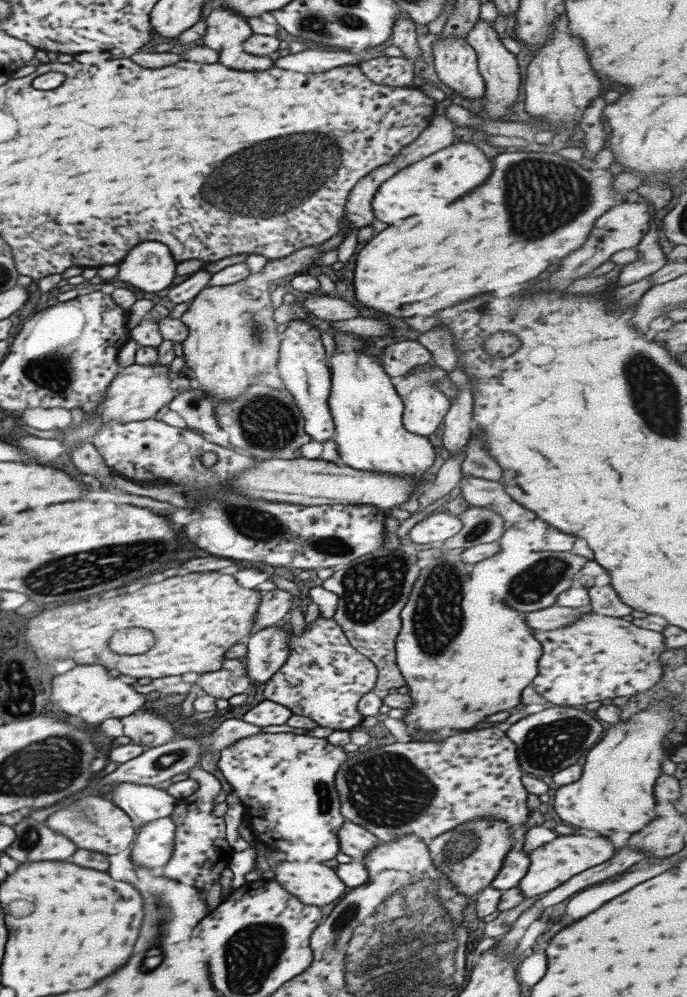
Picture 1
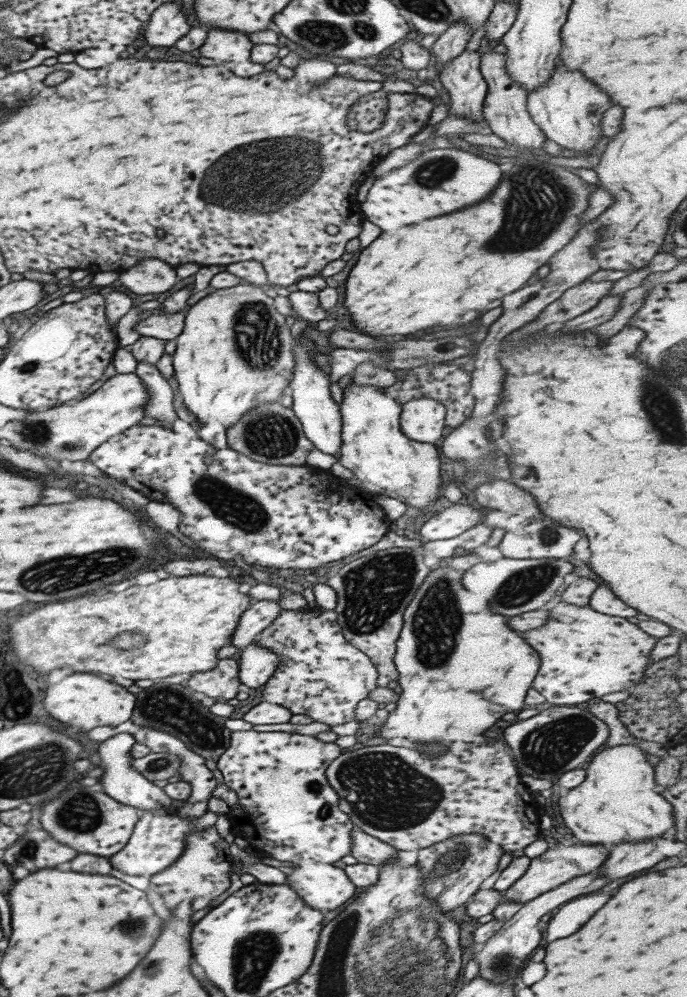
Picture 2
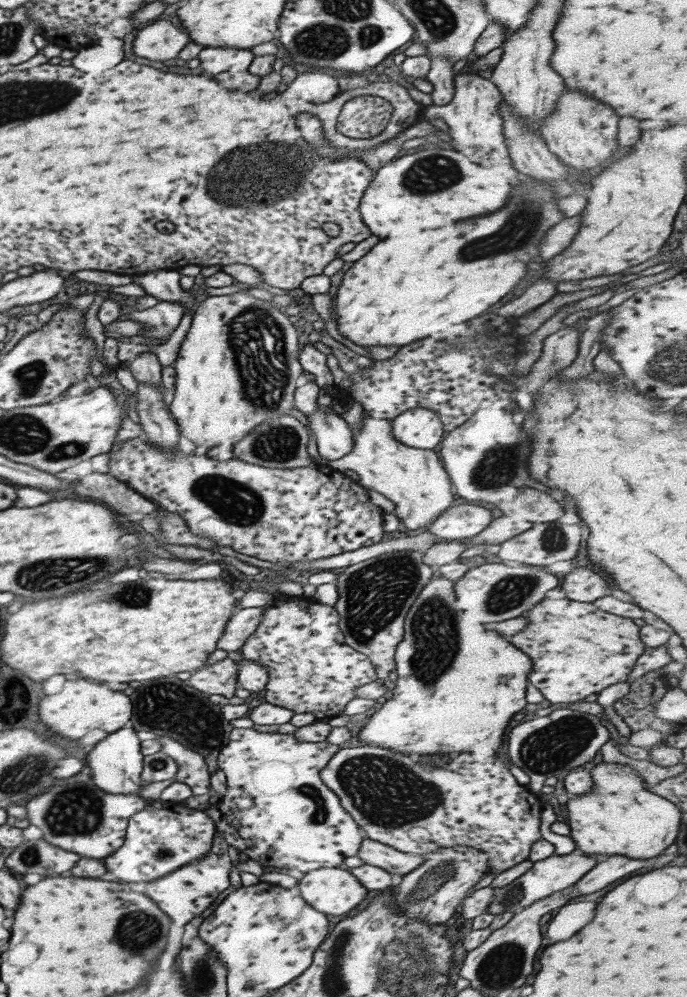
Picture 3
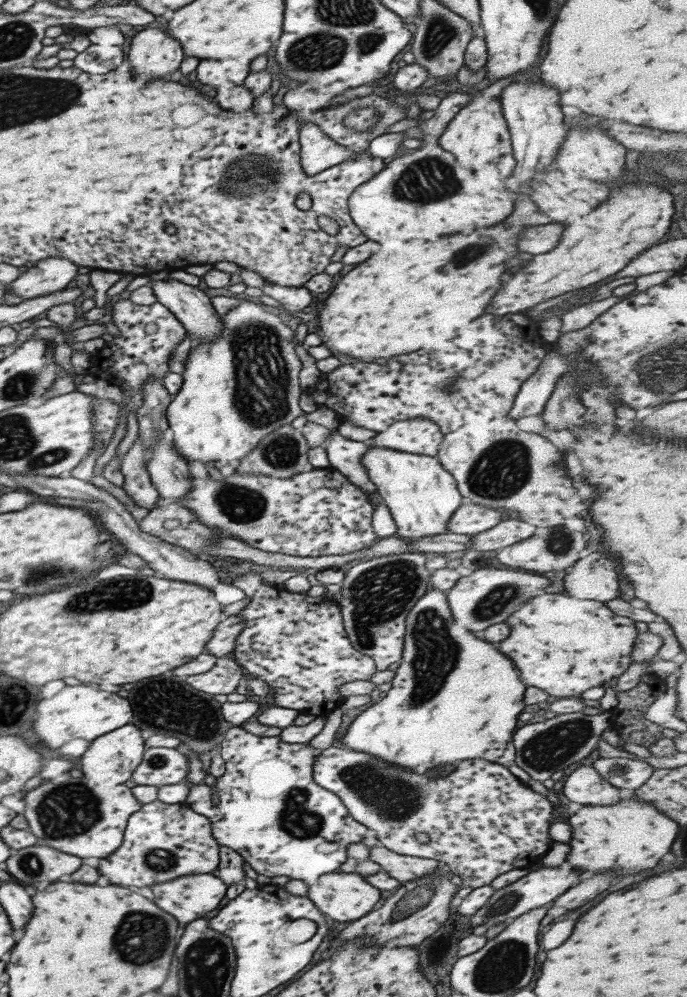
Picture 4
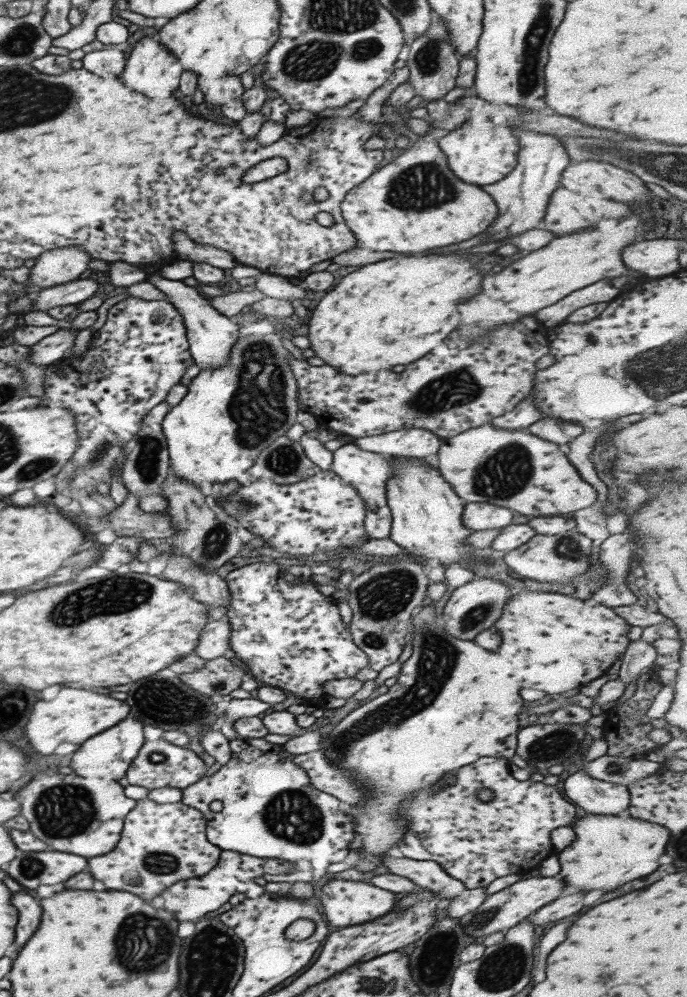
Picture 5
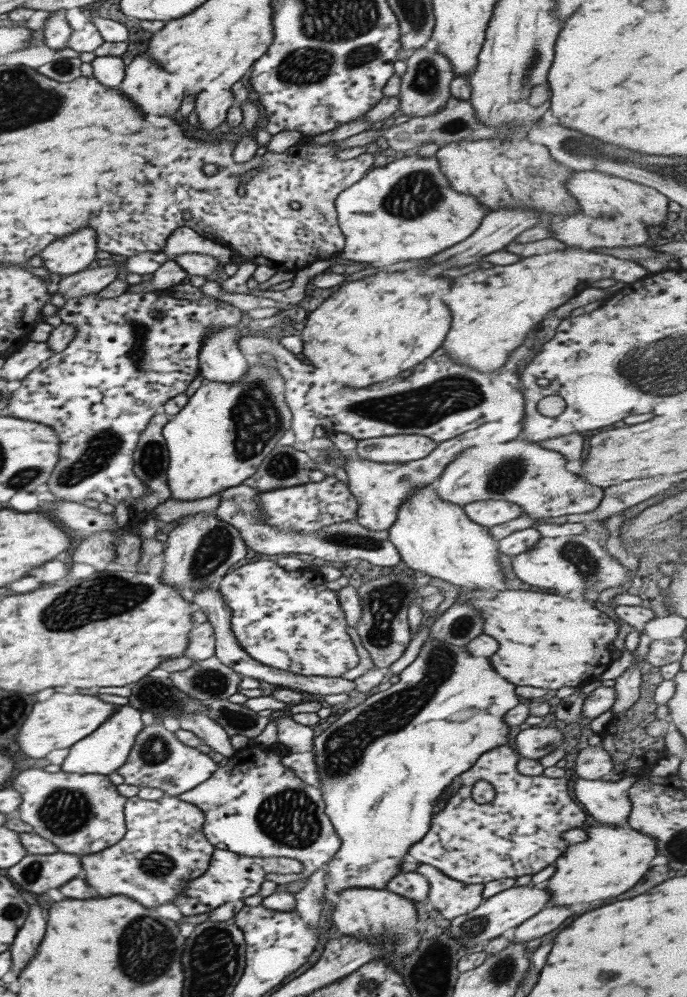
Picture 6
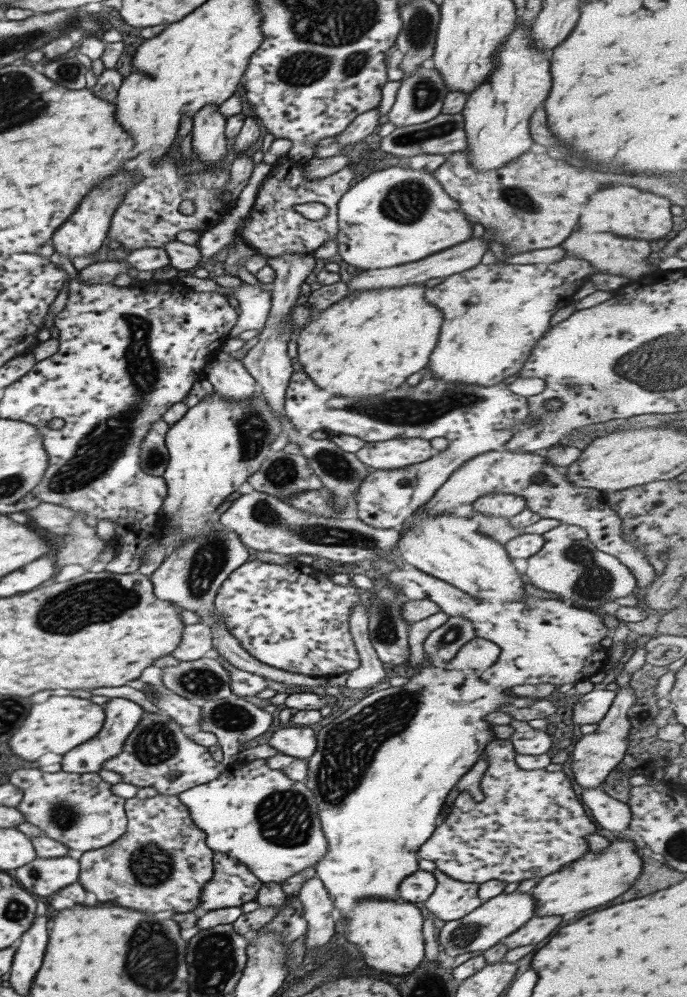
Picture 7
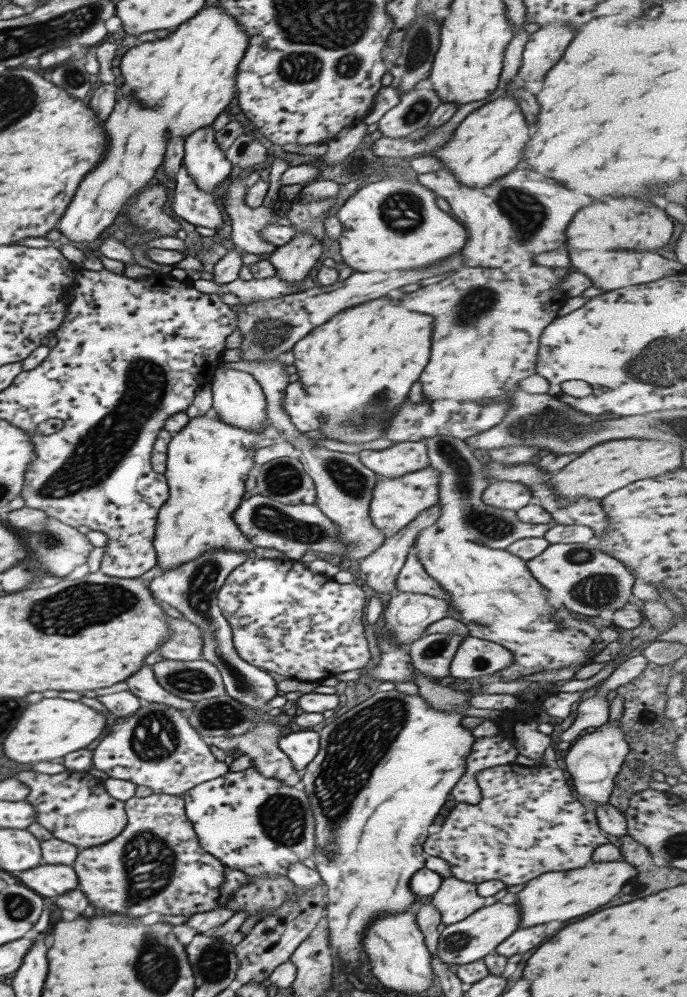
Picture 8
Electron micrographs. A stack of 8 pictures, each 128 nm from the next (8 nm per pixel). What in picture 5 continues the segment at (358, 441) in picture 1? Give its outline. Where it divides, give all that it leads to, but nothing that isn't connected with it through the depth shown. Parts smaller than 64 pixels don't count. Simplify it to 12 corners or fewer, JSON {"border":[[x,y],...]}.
{"border":[[393,457],[388,537],[451,592],[473,579],[464,502],[424,459]]}

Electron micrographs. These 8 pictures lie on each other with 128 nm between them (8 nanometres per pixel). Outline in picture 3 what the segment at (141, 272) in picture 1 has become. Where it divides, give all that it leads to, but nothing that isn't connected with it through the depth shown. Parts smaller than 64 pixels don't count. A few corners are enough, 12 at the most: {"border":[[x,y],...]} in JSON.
{"border":[[159,269],[133,275],[131,282],[159,301],[198,303],[180,289],[178,271]]}

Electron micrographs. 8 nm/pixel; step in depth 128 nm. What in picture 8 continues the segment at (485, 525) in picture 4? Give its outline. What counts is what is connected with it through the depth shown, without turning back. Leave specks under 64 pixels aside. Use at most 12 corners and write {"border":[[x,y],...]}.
{"border":[[490,482],[480,499],[486,506],[515,511],[532,502],[524,484]]}

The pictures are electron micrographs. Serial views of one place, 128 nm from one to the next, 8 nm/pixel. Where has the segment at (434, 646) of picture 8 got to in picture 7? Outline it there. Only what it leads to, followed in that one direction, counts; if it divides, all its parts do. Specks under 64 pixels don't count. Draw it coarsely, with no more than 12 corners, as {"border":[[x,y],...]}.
{"border":[[448,618],[423,640],[425,658],[449,661],[475,636],[469,620]]}

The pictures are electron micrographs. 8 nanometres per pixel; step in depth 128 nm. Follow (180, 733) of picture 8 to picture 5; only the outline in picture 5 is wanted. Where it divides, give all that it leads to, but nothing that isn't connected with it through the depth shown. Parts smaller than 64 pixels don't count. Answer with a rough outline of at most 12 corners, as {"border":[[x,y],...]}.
{"border":[[155,737],[126,770],[129,785],[184,789],[207,766],[193,751]]}

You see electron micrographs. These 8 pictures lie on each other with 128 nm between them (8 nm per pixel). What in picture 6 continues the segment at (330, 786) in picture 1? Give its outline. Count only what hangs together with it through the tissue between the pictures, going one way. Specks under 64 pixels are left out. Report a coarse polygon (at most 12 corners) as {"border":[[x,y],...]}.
{"border":[[269,745],[176,796],[215,849],[292,858],[308,878],[339,837],[322,792]]}

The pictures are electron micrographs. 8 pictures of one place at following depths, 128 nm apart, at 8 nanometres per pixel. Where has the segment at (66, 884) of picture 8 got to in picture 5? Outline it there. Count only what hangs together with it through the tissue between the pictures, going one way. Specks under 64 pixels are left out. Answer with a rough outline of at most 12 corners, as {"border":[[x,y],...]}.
{"border":[[20,851],[7,874],[21,886],[57,884],[87,864],[75,854]]}

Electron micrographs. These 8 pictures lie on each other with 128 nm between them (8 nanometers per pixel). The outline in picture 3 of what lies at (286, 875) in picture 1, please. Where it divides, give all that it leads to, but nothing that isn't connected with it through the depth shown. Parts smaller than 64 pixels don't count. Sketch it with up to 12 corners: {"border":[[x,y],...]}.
{"border":[[313,868],[296,884],[315,910],[343,916],[367,889],[347,870]]}

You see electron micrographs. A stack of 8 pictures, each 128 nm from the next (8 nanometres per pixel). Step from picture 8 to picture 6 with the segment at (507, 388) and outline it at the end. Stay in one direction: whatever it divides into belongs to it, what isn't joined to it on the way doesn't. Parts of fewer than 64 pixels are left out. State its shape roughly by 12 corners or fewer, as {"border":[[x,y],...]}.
{"border":[[565,248],[461,275],[448,357],[493,372],[544,316],[645,270]]}

